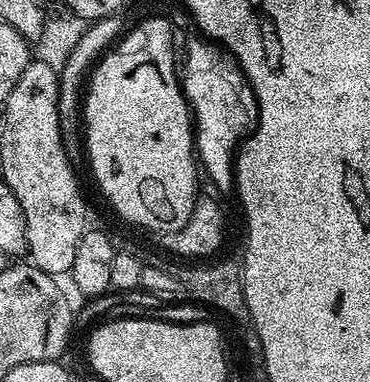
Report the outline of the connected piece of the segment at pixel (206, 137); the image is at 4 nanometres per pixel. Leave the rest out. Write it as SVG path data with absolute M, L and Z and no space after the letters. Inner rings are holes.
M221 47L213 49L193 49L183 61L183 92L195 118L195 153L199 158L200 168L213 180L217 189L232 190L235 185L235 154L244 138L257 127L257 97L253 88L241 71L241 66L232 53Z

